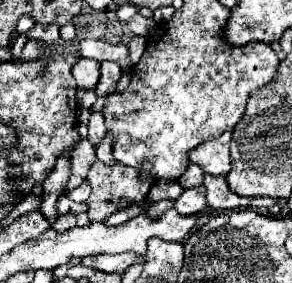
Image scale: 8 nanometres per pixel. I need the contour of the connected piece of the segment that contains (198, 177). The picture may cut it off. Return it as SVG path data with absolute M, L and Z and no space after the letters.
M188 163L188 169L186 169L186 173L178 179L178 183L180 183L184 189L188 189L188 187L202 185L202 179L204 179L204 171L200 169L200 165Z

